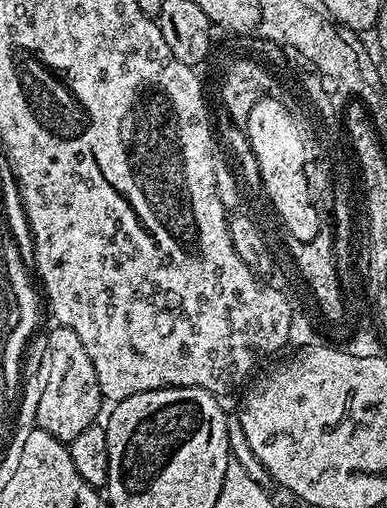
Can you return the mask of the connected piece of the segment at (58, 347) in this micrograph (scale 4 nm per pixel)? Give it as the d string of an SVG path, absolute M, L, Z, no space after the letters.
M54 325L49 334L49 363L45 366L45 383L41 386L41 395L37 398L37 407L33 414L37 417L36 429L55 436L55 440L68 443L85 432L97 421L97 413L103 407L99 380L95 368L91 365L91 356L83 349L79 336L66 326Z

